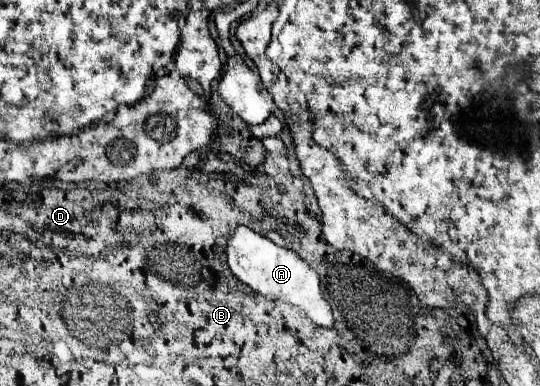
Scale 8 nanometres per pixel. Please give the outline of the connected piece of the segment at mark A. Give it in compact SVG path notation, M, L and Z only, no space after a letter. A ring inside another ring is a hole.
M236 226L234 234L226 242L226 262L228 262L228 268L232 270L232 274L240 282L250 286L254 292L300 308L312 322L316 322L320 326L326 326L326 328L334 326L330 306L322 298L318 274L296 252L276 246L272 240L256 234L254 230L250 230L246 226Z

